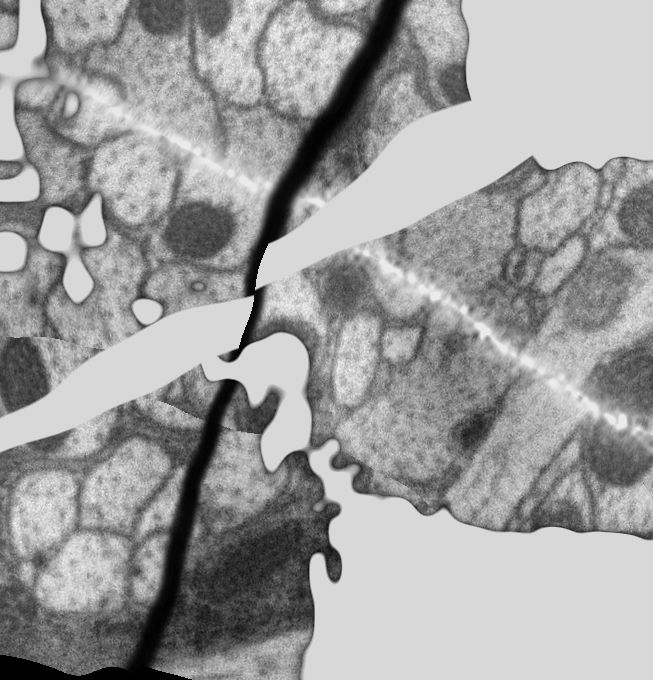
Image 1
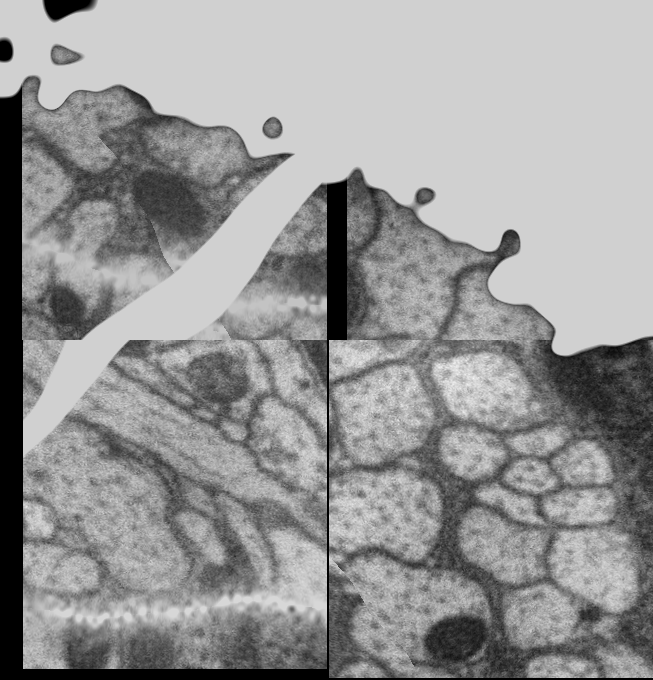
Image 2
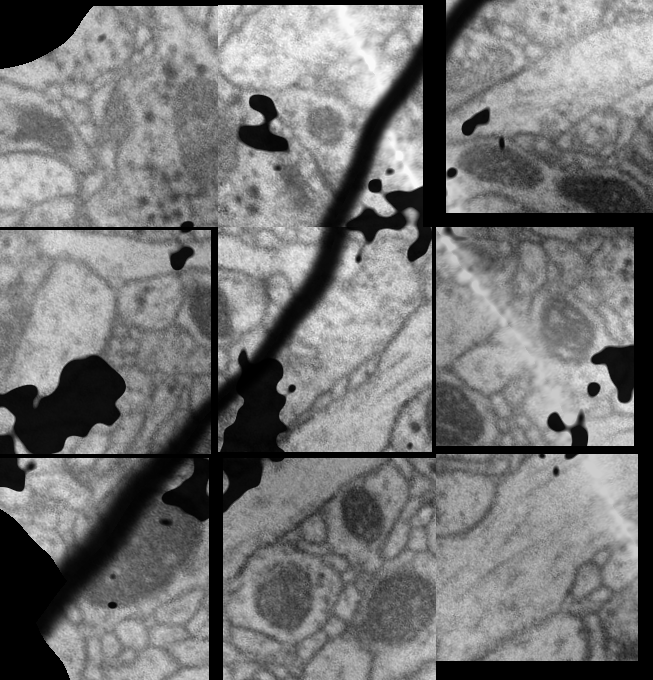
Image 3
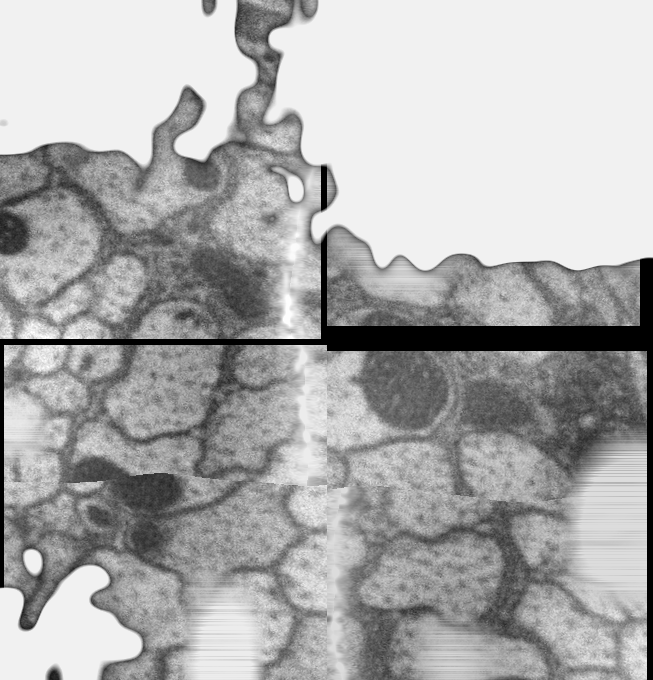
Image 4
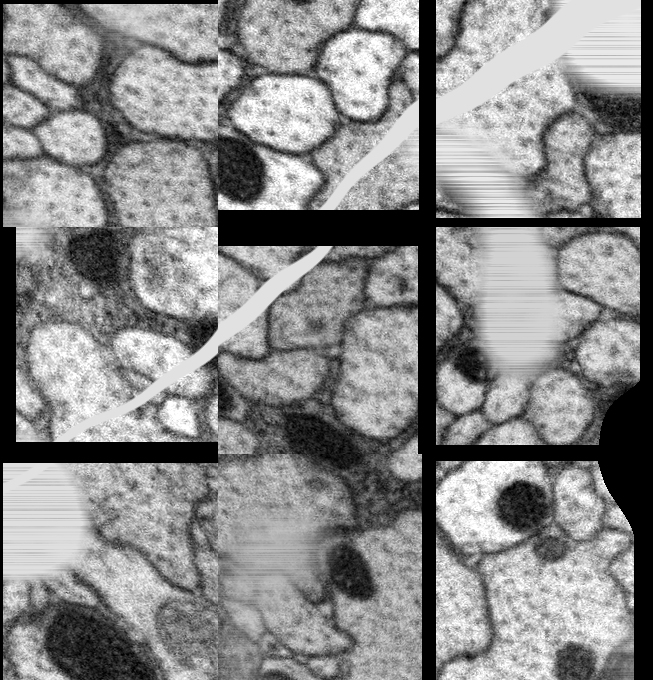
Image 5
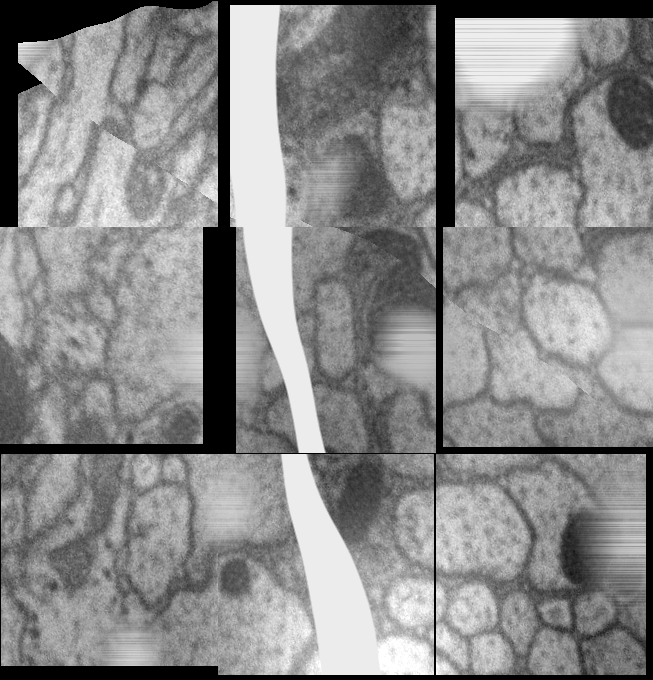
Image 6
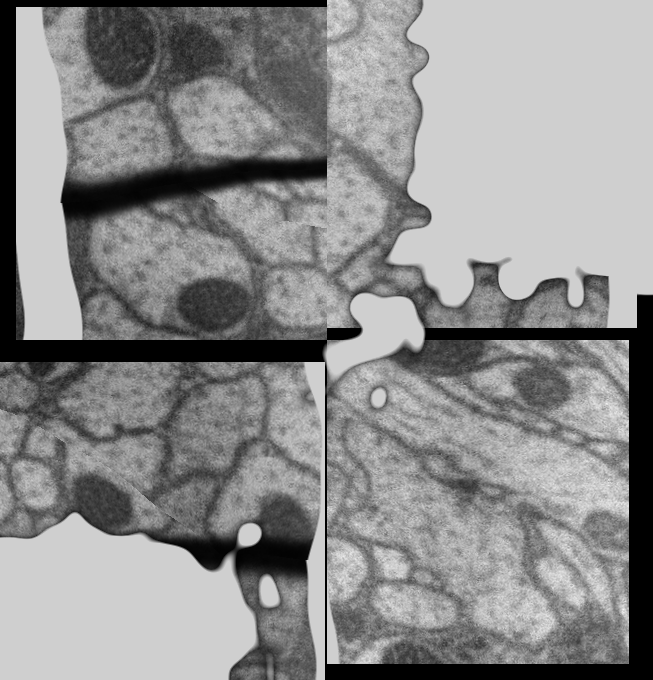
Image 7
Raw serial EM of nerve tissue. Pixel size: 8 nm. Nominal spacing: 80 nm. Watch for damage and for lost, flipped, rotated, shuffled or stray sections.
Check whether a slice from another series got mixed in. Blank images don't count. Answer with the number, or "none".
3

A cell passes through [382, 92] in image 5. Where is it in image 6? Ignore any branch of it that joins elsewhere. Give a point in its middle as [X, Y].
[647, 372]

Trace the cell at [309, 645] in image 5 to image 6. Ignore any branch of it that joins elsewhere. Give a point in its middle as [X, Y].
[159, 533]

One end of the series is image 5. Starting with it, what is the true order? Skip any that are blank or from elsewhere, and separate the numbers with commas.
5, 2, 1, 7, 4, 6

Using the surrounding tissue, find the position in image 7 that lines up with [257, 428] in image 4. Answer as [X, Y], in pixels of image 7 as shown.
[231, 427]

